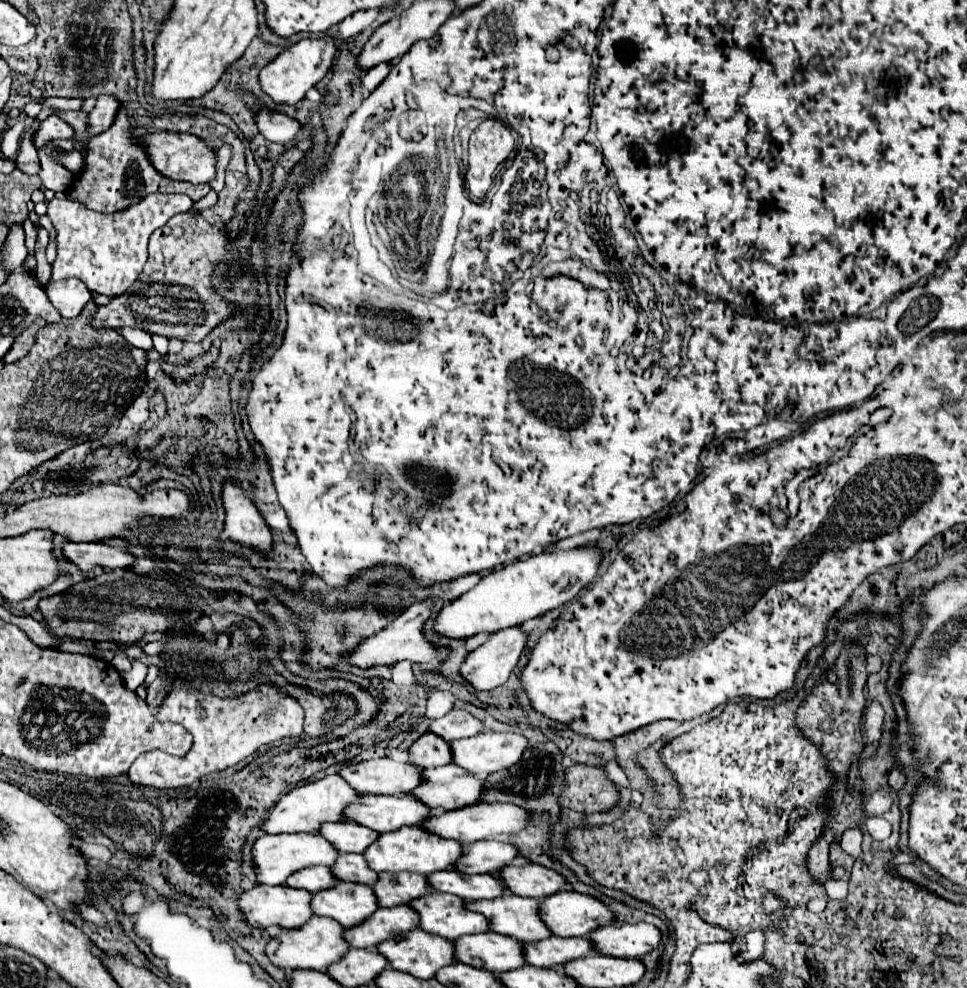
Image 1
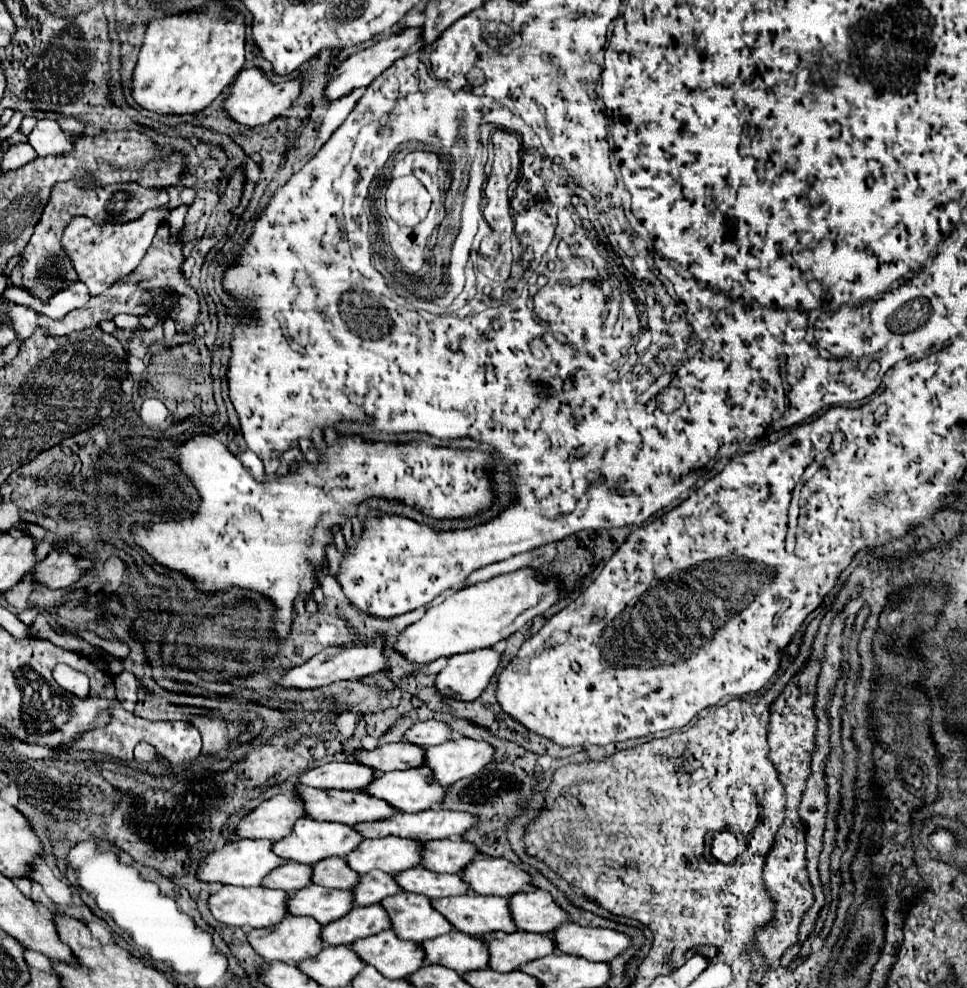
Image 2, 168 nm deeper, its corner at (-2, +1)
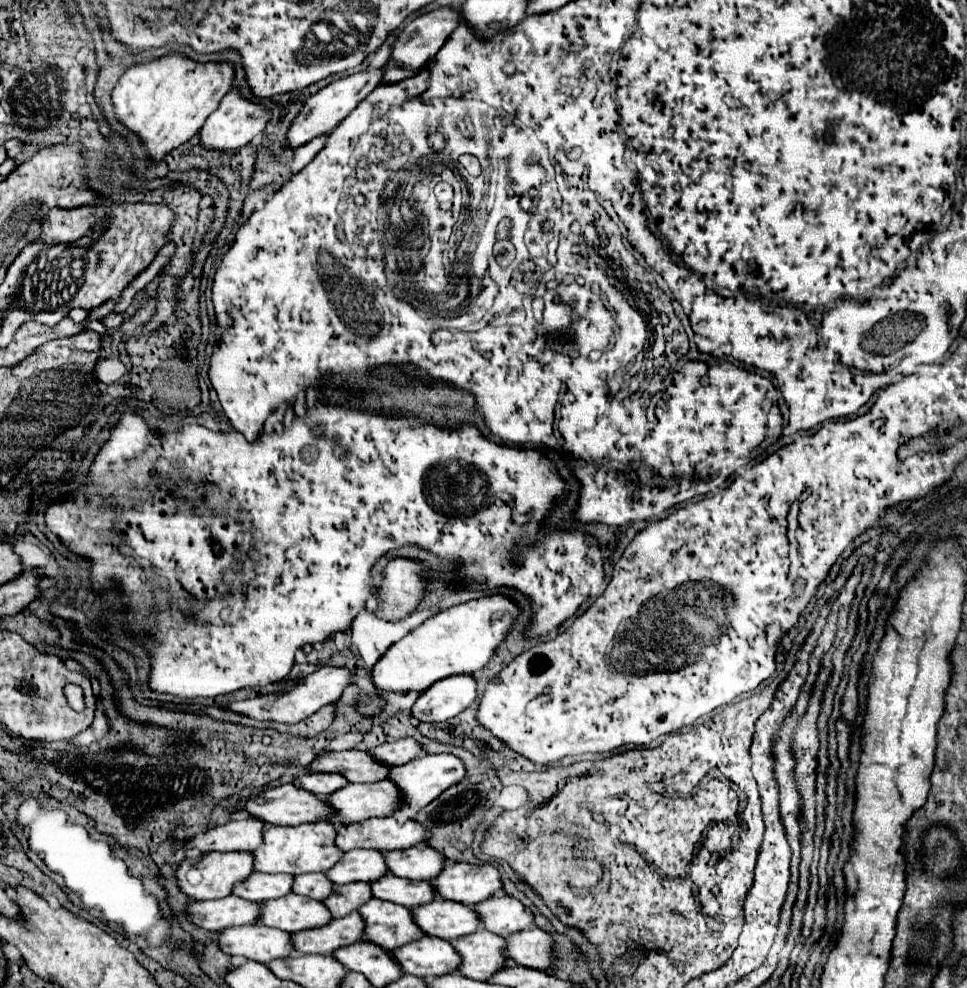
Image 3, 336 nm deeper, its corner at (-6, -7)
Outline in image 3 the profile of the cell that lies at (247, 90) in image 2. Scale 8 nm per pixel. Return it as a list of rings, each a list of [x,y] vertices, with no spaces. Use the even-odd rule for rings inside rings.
[[[238,87],[230,89],[226,93],[226,97],[222,99],[220,107],[206,119],[200,137],[202,137],[202,145],[206,149],[220,149],[220,151],[228,151],[228,149],[238,149],[248,145],[256,135],[264,133],[266,125],[272,119],[272,111],[260,103],[254,103],[250,99],[246,99]]]

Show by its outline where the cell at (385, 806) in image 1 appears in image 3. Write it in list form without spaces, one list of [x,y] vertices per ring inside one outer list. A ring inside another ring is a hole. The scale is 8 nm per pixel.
[[[292,783],[268,789],[258,797],[240,805],[254,817],[270,825],[300,825],[314,821],[328,821],[336,809],[326,799],[320,799]]]

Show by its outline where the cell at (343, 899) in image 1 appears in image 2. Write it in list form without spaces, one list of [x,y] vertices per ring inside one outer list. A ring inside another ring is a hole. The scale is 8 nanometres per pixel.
[[[308,885],[288,895],[288,915],[306,915],[316,919],[320,925],[328,925],[344,917],[352,907],[352,893],[324,889],[320,885]]]

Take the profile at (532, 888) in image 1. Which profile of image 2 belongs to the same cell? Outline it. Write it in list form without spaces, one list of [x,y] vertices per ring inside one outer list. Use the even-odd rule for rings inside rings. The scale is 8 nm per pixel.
[[[482,855],[464,867],[462,877],[464,881],[468,881],[470,891],[478,895],[496,895],[506,899],[530,885],[530,875],[518,869],[514,863]]]

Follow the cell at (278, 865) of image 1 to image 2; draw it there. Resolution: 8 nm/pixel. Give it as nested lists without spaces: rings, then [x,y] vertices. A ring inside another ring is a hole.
[[[268,839],[226,841],[222,847],[216,847],[204,861],[200,861],[196,877],[200,877],[200,881],[204,881],[204,883],[216,881],[216,883],[222,883],[222,885],[236,885],[236,887],[260,885],[260,881],[266,873],[270,873],[278,865],[288,863],[282,857],[276,857],[270,847],[272,847],[272,841],[268,841]]]

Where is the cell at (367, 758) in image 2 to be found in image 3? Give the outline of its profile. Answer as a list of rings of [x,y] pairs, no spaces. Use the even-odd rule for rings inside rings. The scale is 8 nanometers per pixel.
[[[326,751],[320,759],[310,765],[312,771],[326,771],[326,773],[340,773],[350,783],[376,783],[384,781],[390,775],[388,765],[380,763],[368,751]]]

